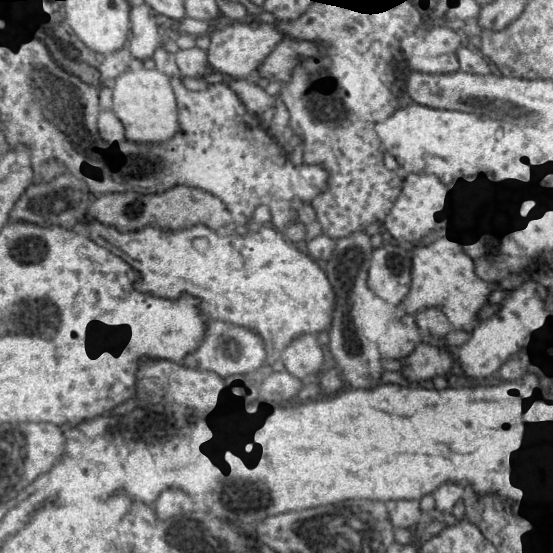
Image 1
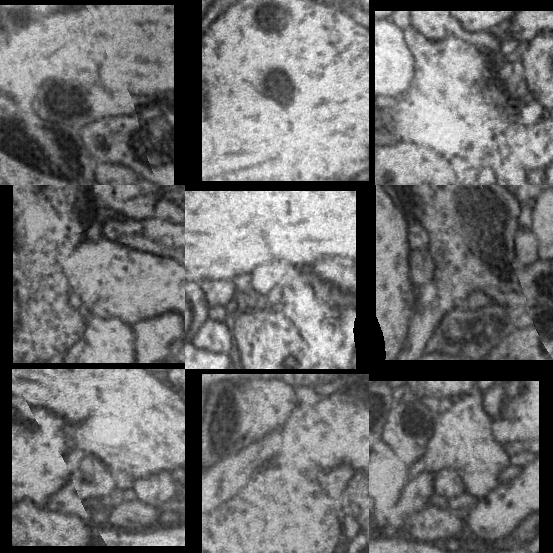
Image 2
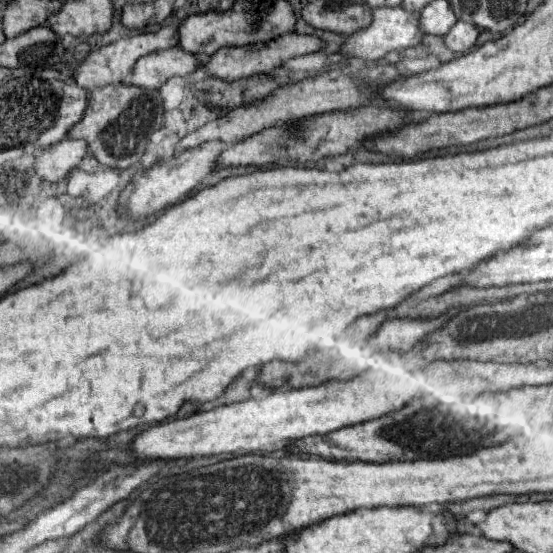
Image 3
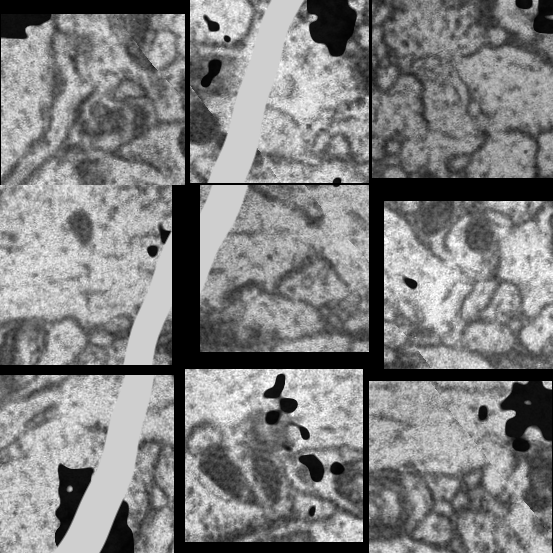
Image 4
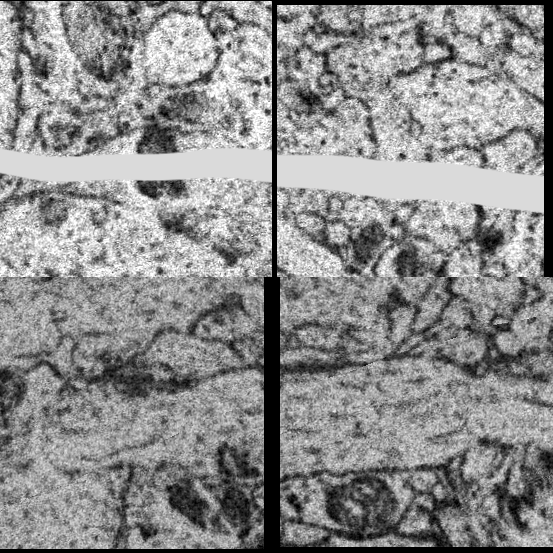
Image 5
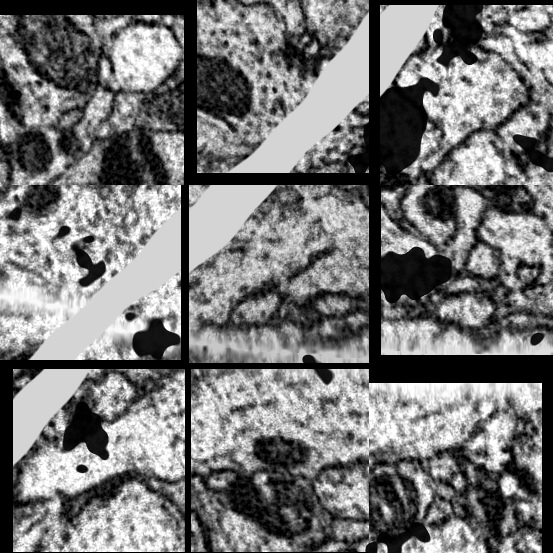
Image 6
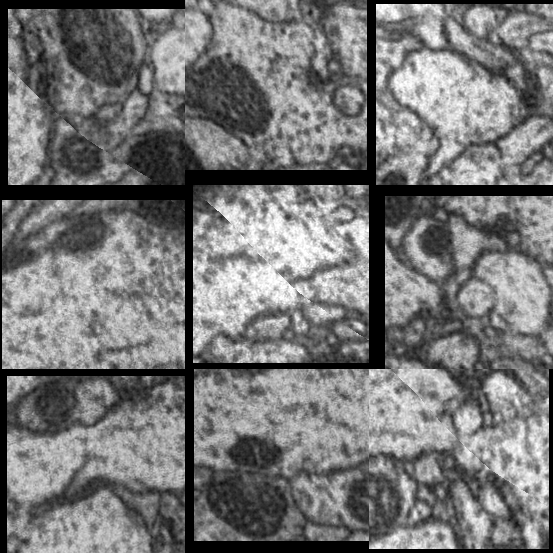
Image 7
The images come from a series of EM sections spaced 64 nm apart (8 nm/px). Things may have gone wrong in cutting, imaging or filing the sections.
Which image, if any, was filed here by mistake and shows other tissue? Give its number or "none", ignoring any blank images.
3

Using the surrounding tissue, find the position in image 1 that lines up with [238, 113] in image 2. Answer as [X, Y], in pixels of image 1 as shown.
[3, 351]

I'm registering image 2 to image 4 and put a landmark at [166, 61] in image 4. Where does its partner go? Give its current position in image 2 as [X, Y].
[526, 266]

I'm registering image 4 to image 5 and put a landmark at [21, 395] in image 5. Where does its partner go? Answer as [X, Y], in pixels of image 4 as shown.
[47, 346]

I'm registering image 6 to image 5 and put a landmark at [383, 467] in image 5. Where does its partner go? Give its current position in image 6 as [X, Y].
[403, 460]

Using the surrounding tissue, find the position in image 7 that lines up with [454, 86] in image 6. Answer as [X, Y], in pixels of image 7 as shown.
[458, 97]

